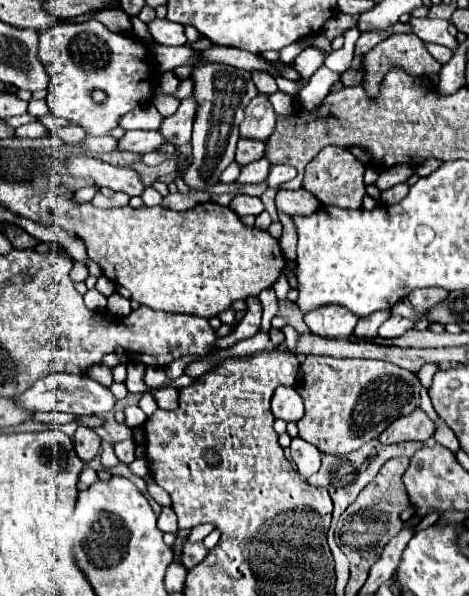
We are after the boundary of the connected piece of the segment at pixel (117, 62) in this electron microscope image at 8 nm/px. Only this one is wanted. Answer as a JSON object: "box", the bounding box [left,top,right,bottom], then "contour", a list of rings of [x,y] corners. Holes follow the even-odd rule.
{"box":[37,20,158,136],"contour":[[[97,20],[51,26],[39,38],[37,58],[49,72],[47,104],[51,112],[81,126],[89,136],[107,136],[119,126],[123,114],[152,100],[158,84],[158,78],[154,76],[157,68],[151,63],[149,50],[135,37],[111,32]],[[95,90],[105,92],[105,102],[93,100],[91,94]]]}

